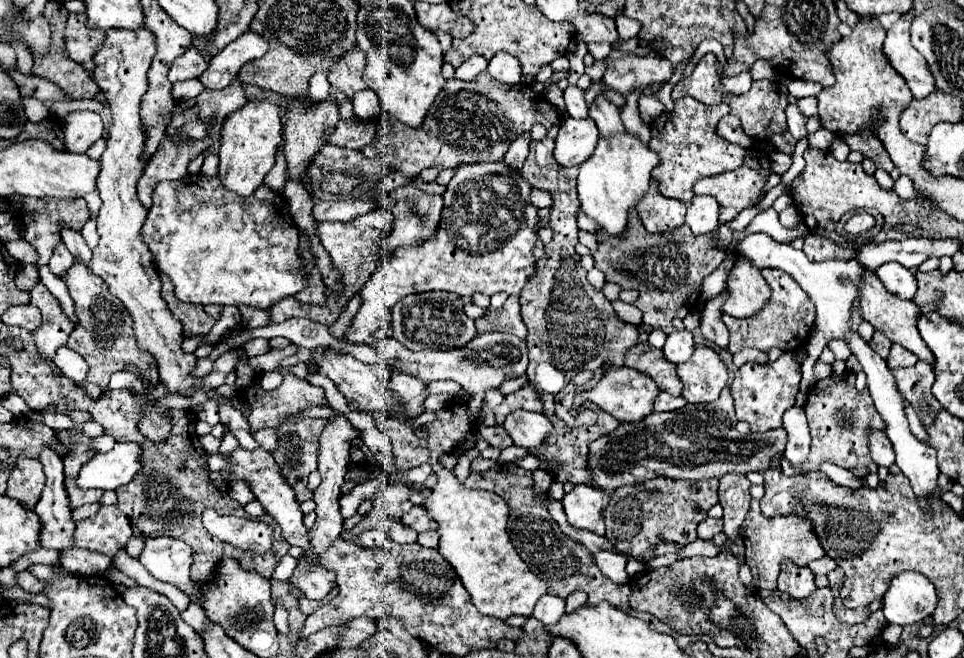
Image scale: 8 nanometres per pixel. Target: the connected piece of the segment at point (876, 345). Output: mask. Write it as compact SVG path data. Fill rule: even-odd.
M875 330L875 334L873 334L873 338L871 338L871 348L879 354L879 356L883 356L883 358L887 358L887 354L889 354L889 348L891 348L891 340L887 340L879 330Z

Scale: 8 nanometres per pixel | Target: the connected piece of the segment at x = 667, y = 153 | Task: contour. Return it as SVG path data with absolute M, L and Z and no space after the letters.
M681 98L675 100L673 112L663 112L651 122L651 142L653 150L659 154L659 164L653 170L653 178L659 180L659 192L667 198L677 198L691 206L695 198L693 184L699 178L731 172L745 162L747 150L731 144L715 134L719 120L730 112L729 106L705 106L695 98Z

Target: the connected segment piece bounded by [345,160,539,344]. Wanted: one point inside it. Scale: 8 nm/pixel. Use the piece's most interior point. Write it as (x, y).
(463, 257)

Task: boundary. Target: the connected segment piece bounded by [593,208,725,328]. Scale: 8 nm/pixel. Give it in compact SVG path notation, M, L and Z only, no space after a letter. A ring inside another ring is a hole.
M635 208L631 210L629 226L627 226L627 232L623 236L611 236L611 234L599 230L597 242L599 242L599 250L593 254L595 268L599 268L607 276L607 282L615 282L621 288L639 290L639 300L635 302L635 306L643 312L643 324L647 324L651 328L667 328L675 316L685 318L695 308L695 304L699 300L701 280L707 274L715 272L721 266L721 262L725 260L723 252L715 252L711 248L711 236L709 234L695 236L691 232L691 228L687 228L687 224L683 224L671 232L661 232L661 234L647 232L643 228Z

